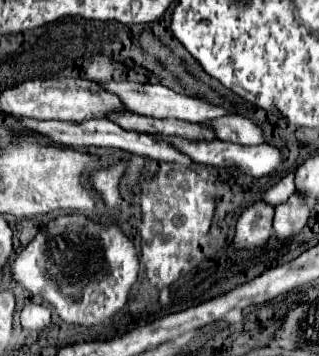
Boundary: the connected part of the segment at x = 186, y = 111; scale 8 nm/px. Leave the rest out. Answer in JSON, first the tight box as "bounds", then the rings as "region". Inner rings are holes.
{"bounds":[99,81,227,123],"region":[[[105,81],[99,85],[101,85],[101,89],[117,95],[127,111],[133,111],[139,115],[149,115],[149,117],[157,117],[157,119],[173,117],[173,119],[181,119],[181,121],[189,121],[189,123],[201,123],[207,119],[227,115],[227,111],[223,107],[215,107],[203,99],[197,99],[197,97],[175,93],[173,89],[159,85],[159,83],[151,85],[151,83],[135,83],[135,81]]]}

